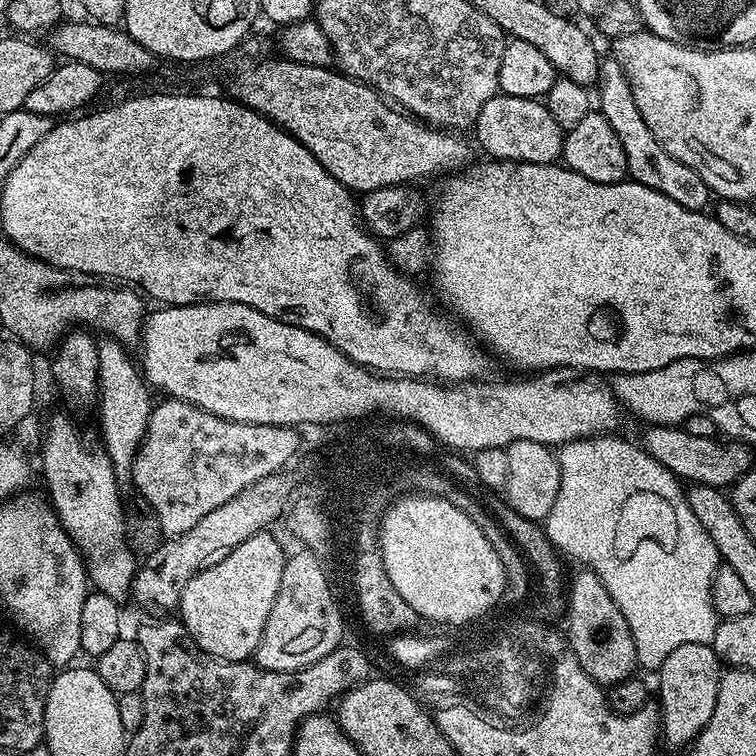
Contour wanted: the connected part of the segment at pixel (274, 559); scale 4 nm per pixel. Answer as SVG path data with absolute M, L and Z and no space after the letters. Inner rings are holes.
M265 530L246 538L218 566L210 566L210 570L202 570L202 574L190 578L180 599L178 619L206 654L220 660L245 662L255 657L266 630L266 618L270 618L270 606L278 598L286 559L286 551L272 534Z

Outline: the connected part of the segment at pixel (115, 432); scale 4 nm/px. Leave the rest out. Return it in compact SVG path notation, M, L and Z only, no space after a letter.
M103 337L98 343L99 350L99 390L97 392L96 410L100 422L100 432L104 451L111 458L112 467L119 477L127 477L131 473L137 450L144 440L148 429L149 414L154 407L151 389L144 380L139 367L129 358L125 345L111 337Z

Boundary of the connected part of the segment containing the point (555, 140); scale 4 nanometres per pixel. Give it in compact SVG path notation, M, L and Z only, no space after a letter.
M498 94L482 106L474 125L476 140L493 160L517 160L531 164L555 164L564 150L565 129L554 122L554 114L539 100Z

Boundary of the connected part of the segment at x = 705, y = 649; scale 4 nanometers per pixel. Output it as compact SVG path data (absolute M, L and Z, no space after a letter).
M711 644L678 646L678 650L673 650L666 658L666 662L662 662L658 670L660 676L658 711L662 717L663 743L665 740L680 750L698 738L706 722L710 722L710 714L714 714L721 675L722 662L717 658Z

